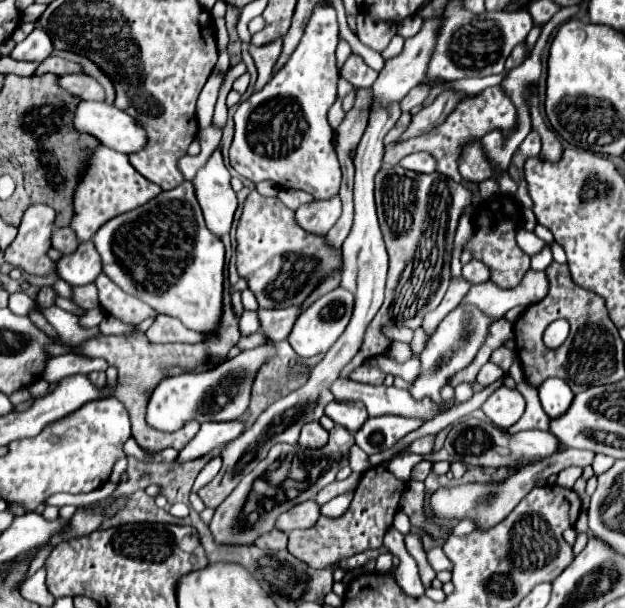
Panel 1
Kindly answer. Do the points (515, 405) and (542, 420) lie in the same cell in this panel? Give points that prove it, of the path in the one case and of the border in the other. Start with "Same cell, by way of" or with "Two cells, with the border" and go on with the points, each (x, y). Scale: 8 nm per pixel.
Two cells, with the border (511, 431), (512, 426), (515, 423), (517, 423), (519, 419), (521, 419), (526, 408), (526, 401), (523, 397), (523, 394), (517, 388)

